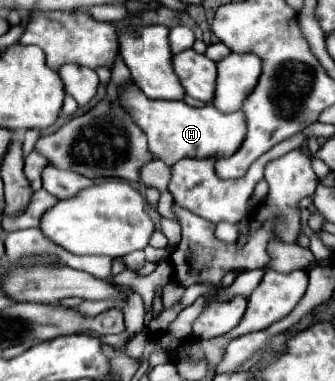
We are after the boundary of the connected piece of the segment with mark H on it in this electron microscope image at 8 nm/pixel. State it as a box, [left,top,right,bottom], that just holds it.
[120,83,246,165]

